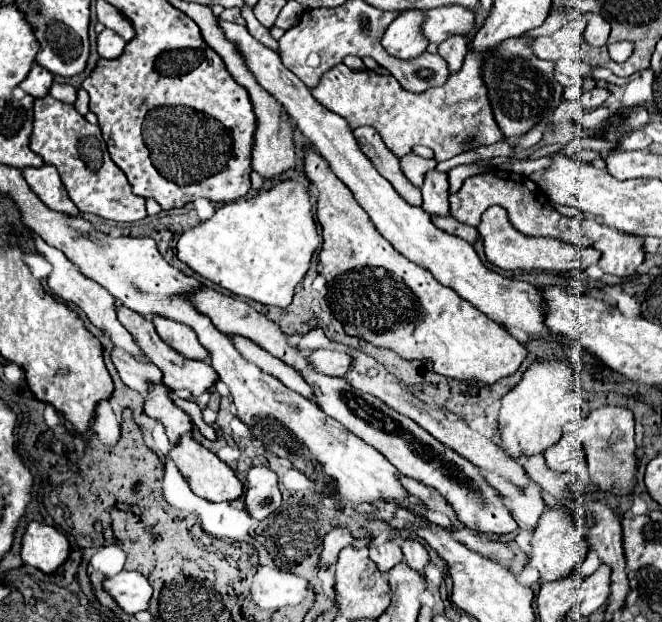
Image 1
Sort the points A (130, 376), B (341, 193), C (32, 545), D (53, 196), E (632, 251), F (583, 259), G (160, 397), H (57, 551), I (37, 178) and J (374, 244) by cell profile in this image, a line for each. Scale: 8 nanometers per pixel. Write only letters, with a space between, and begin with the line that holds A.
A
B J
C H
D I
E
F
G

